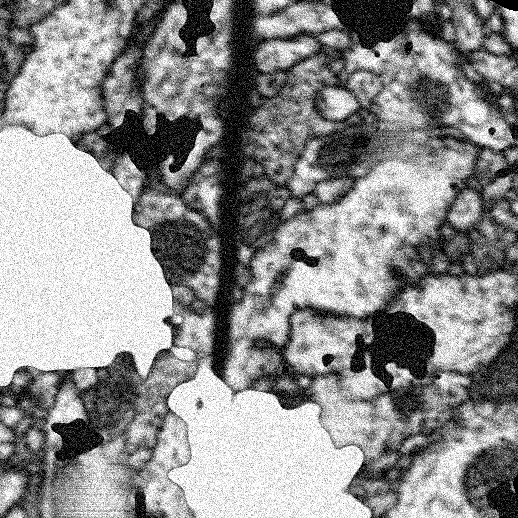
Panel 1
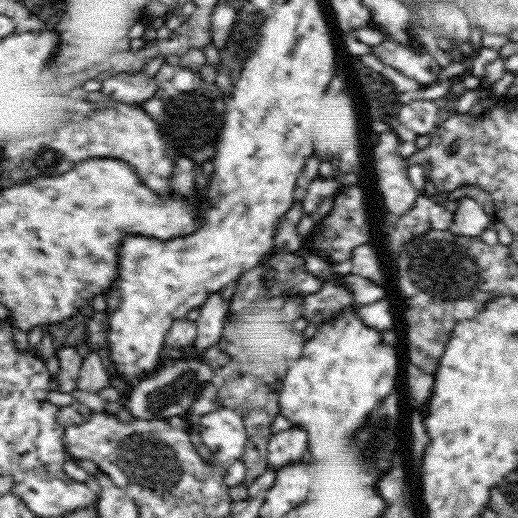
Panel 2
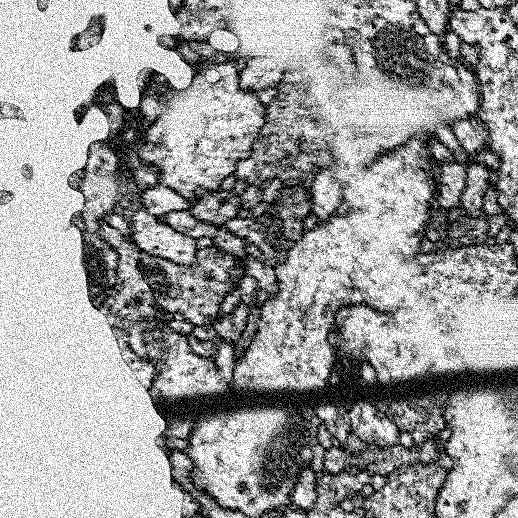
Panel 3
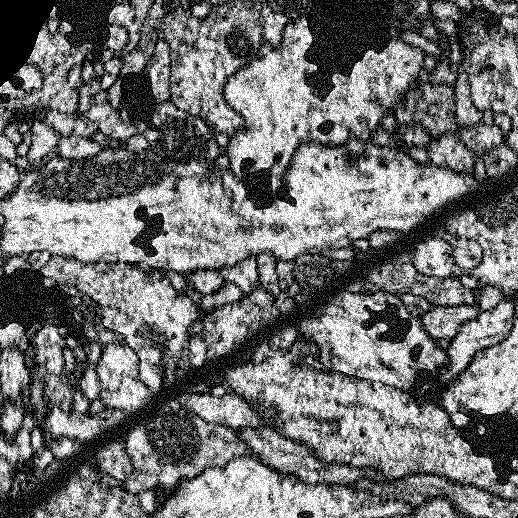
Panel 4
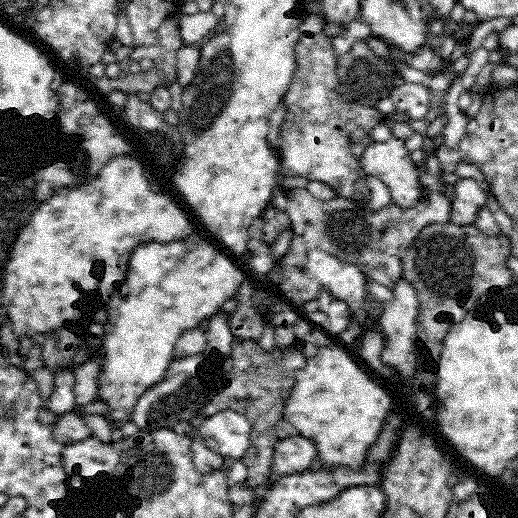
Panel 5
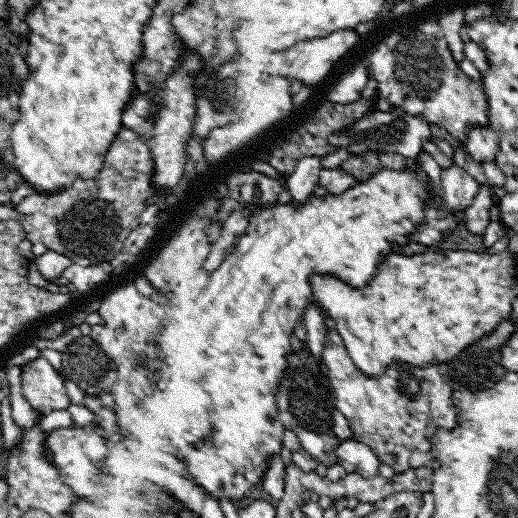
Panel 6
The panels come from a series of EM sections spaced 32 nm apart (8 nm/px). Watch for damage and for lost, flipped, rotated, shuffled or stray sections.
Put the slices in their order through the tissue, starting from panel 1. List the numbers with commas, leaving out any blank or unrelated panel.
1, 4, 5, 3, 2, 6

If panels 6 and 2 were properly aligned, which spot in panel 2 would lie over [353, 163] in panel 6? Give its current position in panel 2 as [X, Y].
[174, 356]

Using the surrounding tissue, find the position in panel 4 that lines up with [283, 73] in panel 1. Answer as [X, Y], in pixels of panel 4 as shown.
[432, 307]

